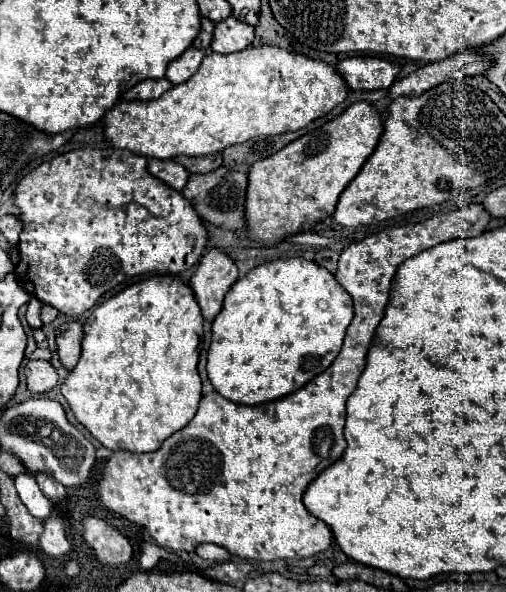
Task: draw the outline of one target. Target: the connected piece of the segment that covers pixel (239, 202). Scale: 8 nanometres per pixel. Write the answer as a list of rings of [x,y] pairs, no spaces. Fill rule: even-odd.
[[[220,166],[208,174],[192,174],[182,194],[192,202],[200,218],[208,220],[214,226],[226,228],[226,230],[240,230],[246,224],[244,222],[246,186],[248,186],[248,176],[244,172],[236,172],[236,170],[228,170]]]

